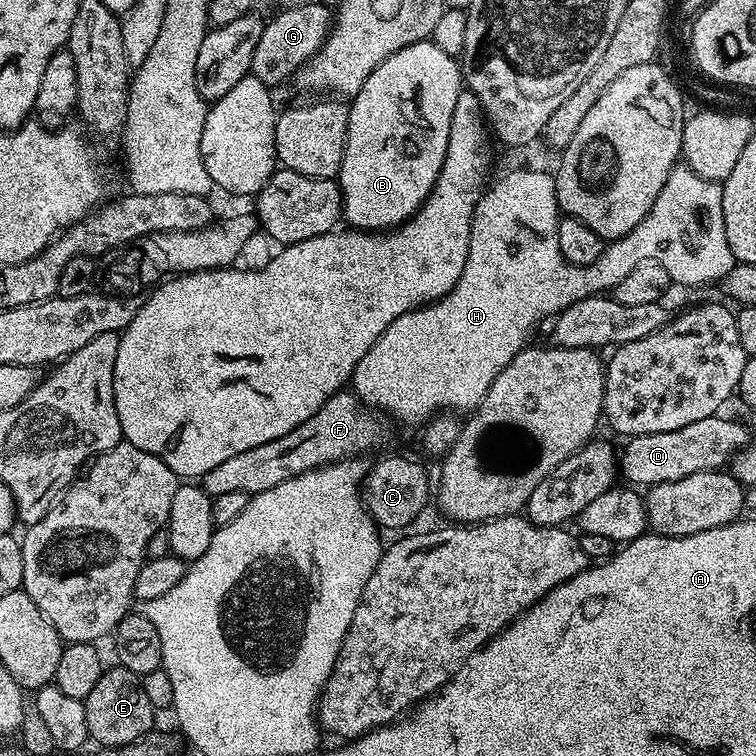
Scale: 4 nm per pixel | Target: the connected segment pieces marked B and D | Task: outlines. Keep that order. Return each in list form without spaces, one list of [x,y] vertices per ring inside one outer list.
[[[431,39],[414,42],[386,58],[362,82],[362,90],[351,97],[348,110],[346,150],[342,158],[338,183],[344,199],[345,221],[366,232],[391,230],[409,220],[424,204],[446,158],[446,142],[450,142],[450,118],[454,118],[454,102],[462,91],[462,68],[444,48]]]
[[[724,414],[702,418],[702,422],[690,422],[682,430],[670,430],[662,434],[633,436],[618,456],[618,472],[629,485],[651,486],[662,482],[674,482],[699,472],[723,469],[732,457],[750,442],[748,432],[736,420],[727,420]]]

